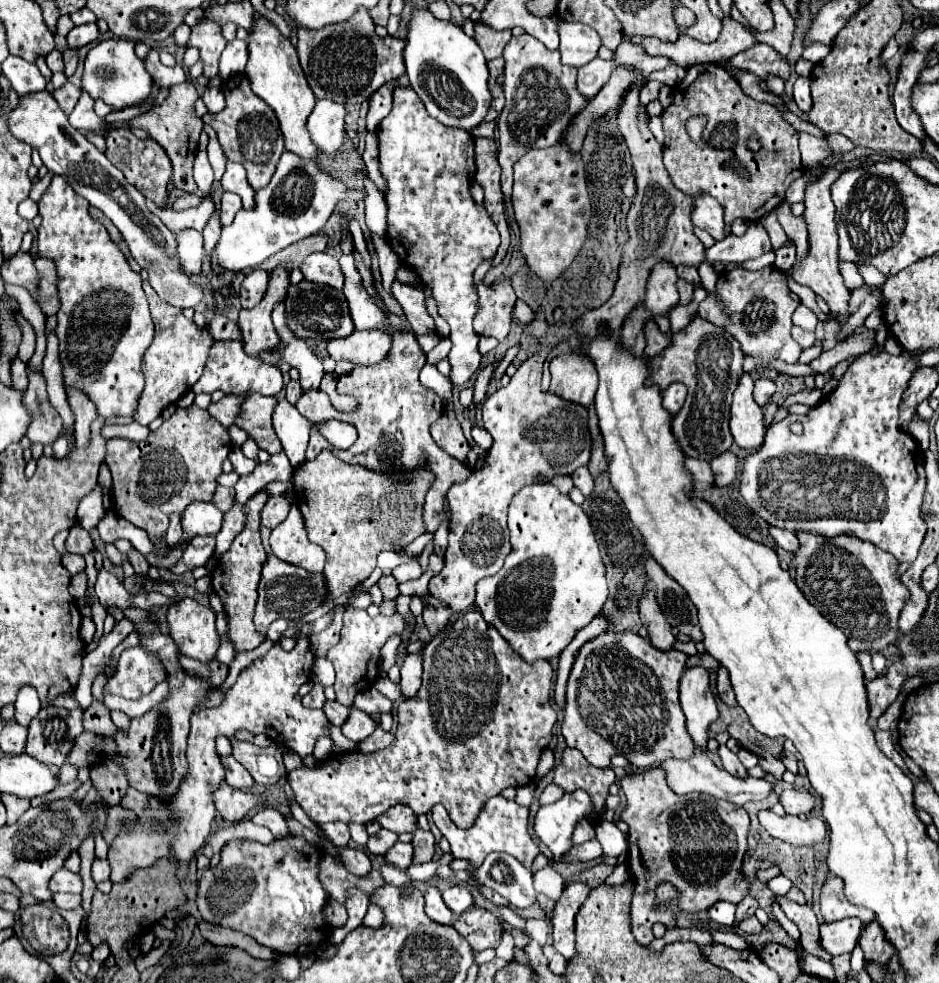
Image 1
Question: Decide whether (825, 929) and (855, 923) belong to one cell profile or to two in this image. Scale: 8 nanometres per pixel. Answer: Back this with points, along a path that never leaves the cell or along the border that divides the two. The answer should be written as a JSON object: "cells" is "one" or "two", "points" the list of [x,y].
{"cells":"one","points":[[855,929]]}

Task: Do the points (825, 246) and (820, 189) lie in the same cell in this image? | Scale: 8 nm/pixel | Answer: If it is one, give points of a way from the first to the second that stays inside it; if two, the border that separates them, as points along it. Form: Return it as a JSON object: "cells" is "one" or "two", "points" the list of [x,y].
{"cells":"one","points":[[816,227]]}

